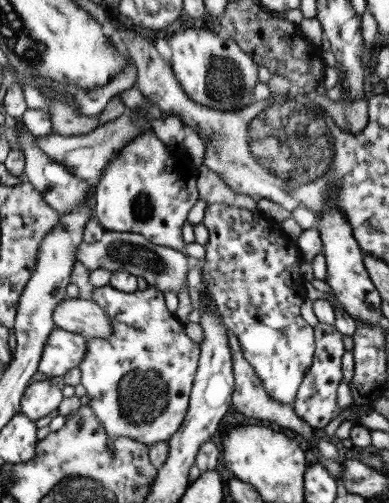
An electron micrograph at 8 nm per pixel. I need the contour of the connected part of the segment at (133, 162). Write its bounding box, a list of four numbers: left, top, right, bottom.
[93,131,199,252]

